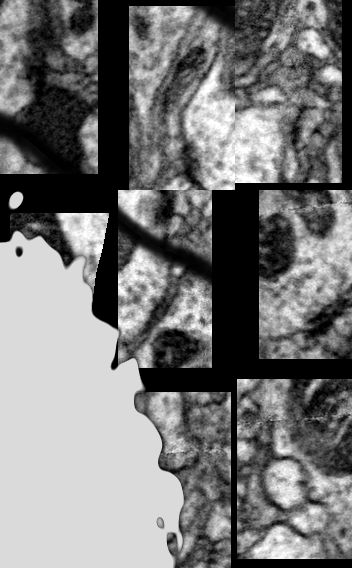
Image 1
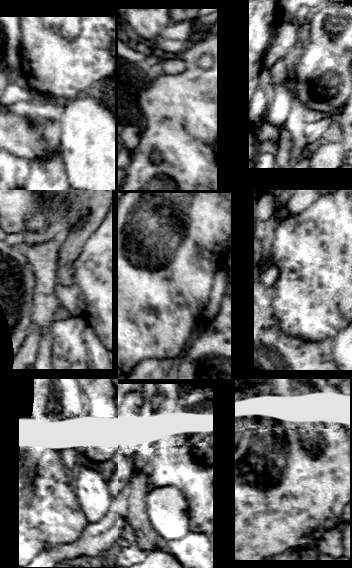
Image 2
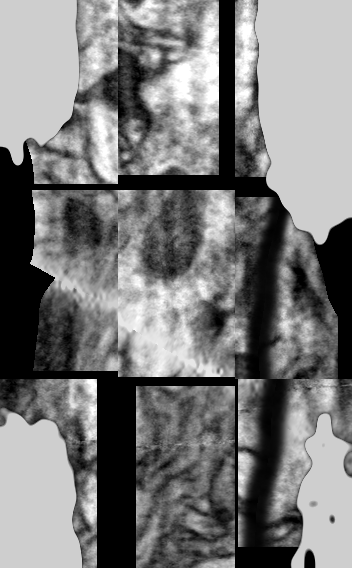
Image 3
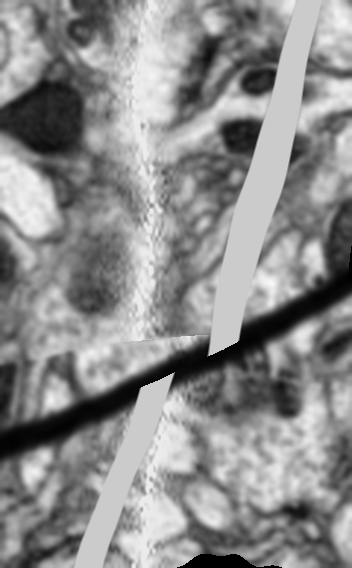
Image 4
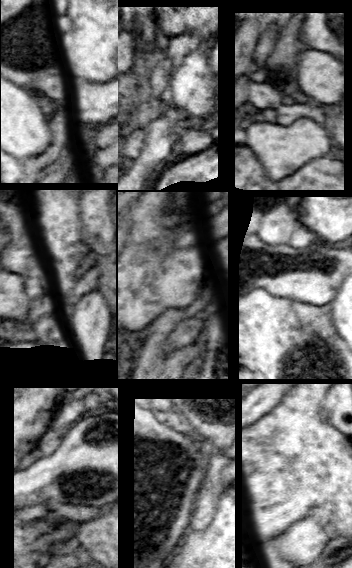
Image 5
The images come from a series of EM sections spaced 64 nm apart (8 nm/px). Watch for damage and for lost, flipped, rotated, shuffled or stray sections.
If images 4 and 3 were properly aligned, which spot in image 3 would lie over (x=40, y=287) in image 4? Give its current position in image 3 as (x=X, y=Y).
(x=123, y=256)

